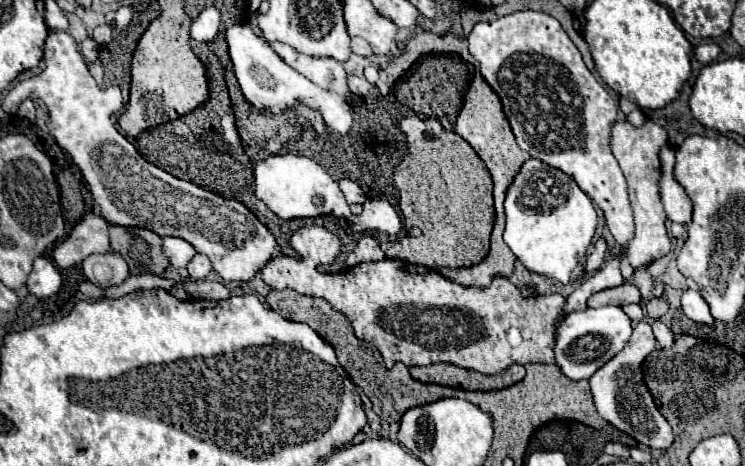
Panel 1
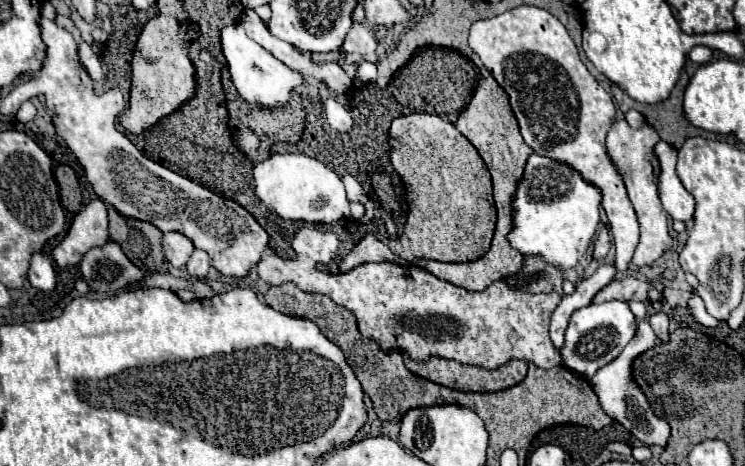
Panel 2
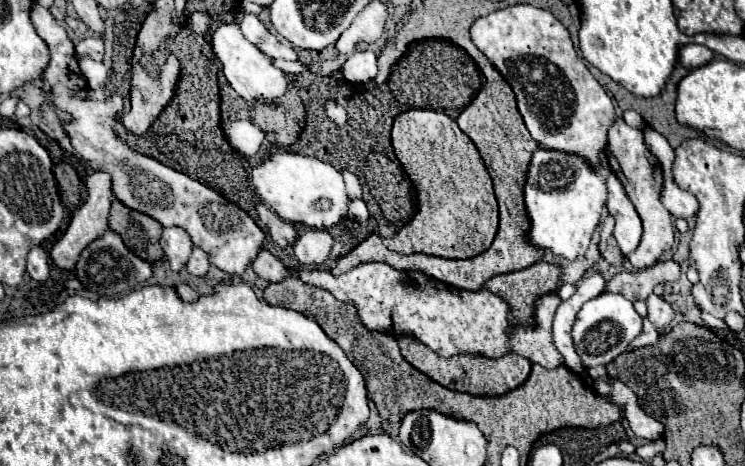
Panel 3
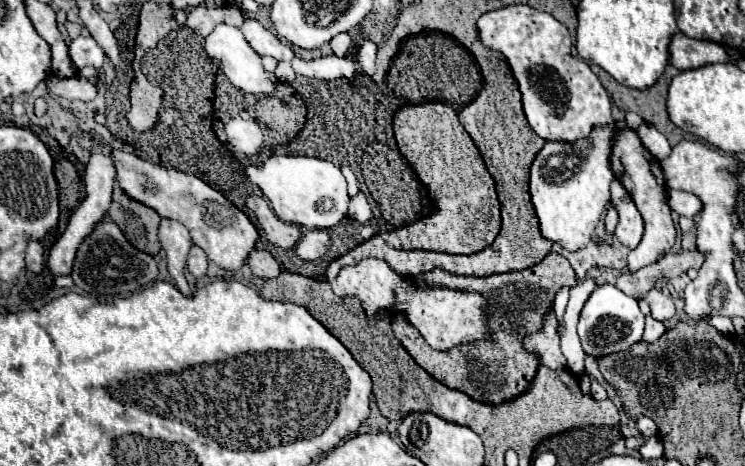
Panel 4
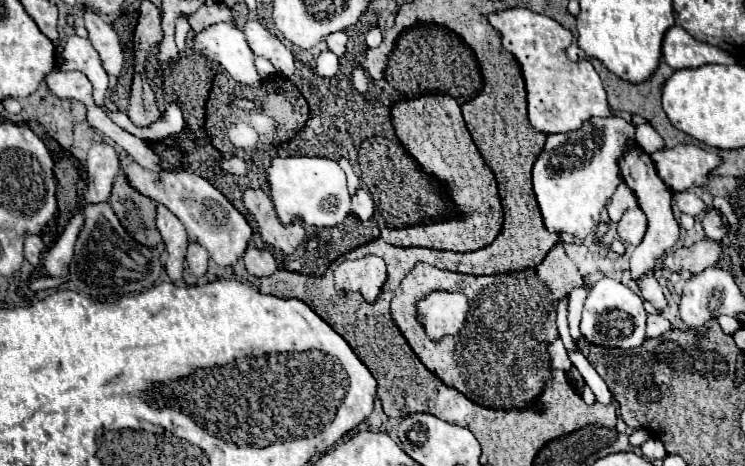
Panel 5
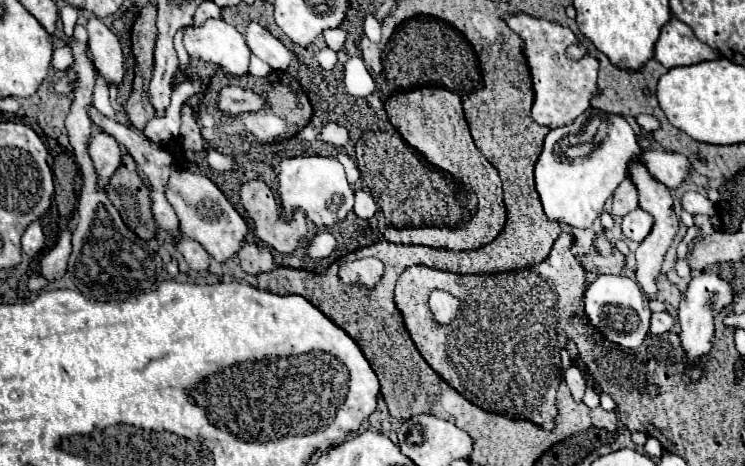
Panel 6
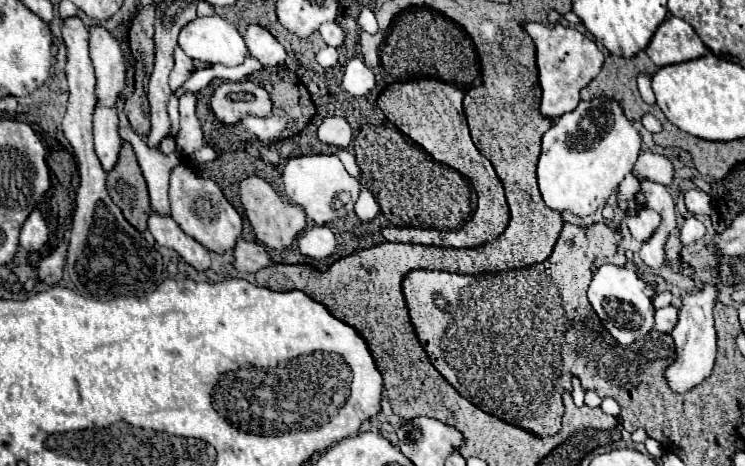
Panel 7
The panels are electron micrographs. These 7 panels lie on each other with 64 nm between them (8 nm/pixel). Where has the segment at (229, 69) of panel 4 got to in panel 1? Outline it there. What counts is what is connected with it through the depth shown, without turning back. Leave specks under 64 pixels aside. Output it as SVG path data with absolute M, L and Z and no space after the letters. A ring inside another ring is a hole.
M236 24L226 28L226 42L228 42L228 54L234 64L234 74L240 84L240 90L252 106L270 112L282 112L286 108L296 108L300 102L306 102L310 108L322 114L326 126L332 132L346 134L352 128L352 112L348 102L342 96L318 88L300 72L290 68L272 48L264 44L264 40L254 36L254 32L246 24Z

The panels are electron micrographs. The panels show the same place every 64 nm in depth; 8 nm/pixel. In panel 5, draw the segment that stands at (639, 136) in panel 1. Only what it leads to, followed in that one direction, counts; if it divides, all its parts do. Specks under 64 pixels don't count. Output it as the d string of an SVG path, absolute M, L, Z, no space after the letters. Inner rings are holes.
M630 148L624 158L620 160L620 172L622 172L622 178L624 182L634 190L636 198L638 198L638 206L642 208L642 212L648 216L648 230L646 230L646 236L644 240L636 246L636 250L632 252L632 258L630 258L630 272L632 272L632 278L638 280L638 290L640 290L640 296L644 300L650 300L656 308L664 310L666 308L666 298L662 294L662 288L654 276L654 268L656 268L656 262L676 244L678 240L678 222L674 218L674 212L672 212L672 192L670 188L658 178L656 170L654 170L654 164L650 160L648 154L644 154L640 148Z

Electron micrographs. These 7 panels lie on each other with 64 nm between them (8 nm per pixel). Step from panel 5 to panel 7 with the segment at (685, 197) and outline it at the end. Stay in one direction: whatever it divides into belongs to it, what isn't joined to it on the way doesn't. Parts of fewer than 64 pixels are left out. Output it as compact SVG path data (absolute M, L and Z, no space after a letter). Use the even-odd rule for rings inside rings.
M692 188L686 192L686 208L692 214L706 214L706 216L714 214L712 198L704 190L698 190L698 188Z

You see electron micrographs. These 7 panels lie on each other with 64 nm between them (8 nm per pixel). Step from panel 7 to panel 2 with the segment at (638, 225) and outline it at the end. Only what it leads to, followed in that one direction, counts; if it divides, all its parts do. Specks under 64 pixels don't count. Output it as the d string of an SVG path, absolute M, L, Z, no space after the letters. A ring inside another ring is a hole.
M518 6L518 8L512 8L512 10L498 14L494 18L474 22L470 28L470 46L474 50L478 50L476 54L482 58L484 66L498 80L498 84L510 94L510 104L512 104L512 110L518 118L524 142L534 152L548 156L548 158L554 158L558 162L564 162L564 164L580 170L588 182L602 188L602 194L604 194L602 206L608 214L608 220L612 226L610 230L612 230L614 246L616 246L616 268L620 268L622 272L628 270L630 258L632 258L634 248L638 244L640 228L638 228L636 212L628 200L624 182L622 182L620 174L616 172L616 168L614 168L614 164L606 152L606 144L604 144L606 132L608 132L610 124L614 122L616 108L614 108L612 96L592 78L592 74L582 64L578 50L568 36L566 28L560 24L560 20L556 16L552 16L550 12L546 12L542 8Z

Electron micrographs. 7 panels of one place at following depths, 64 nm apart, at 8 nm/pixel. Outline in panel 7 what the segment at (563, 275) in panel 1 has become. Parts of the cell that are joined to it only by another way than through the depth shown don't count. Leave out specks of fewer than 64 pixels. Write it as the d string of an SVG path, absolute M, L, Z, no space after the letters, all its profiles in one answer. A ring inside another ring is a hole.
M598 96L594 100L582 100L574 112L562 114L554 120L552 128L542 136L542 154L538 160L538 188L548 208L552 210L570 210L578 216L592 214L598 206L606 204L608 196L618 188L626 174L632 172L632 166L640 154L642 138L632 122L622 112L620 104L606 96Z

